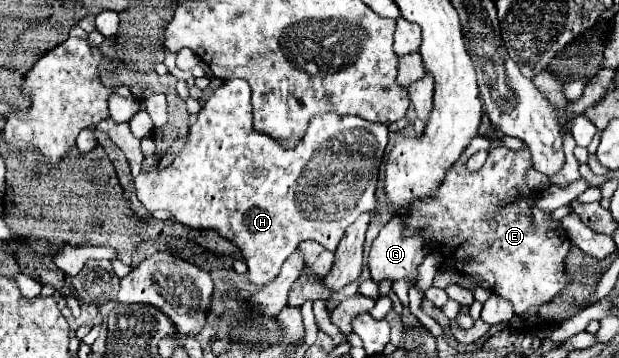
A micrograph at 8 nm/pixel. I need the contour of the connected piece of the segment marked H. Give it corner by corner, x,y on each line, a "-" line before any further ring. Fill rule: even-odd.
231,79
231,81
225,81
211,97
209,101
203,105
203,109
199,111
199,119
197,123
189,129
188,143
181,153
177,155
171,165
165,169
159,169
159,167
153,167
149,171
141,171
137,177
135,177
135,193
137,193
137,199
143,203
143,207
147,211
157,211
157,209
167,209
173,213
173,217
177,217
181,223
189,225
189,227
195,227
195,229
213,229
217,231
221,237
229,239
235,247
241,249
243,257
245,257
245,263
249,267
249,279
251,283
263,287
267,285
269,281
273,281
283,265
283,261
295,251
295,247
305,241
305,239
317,239
323,247
327,249
337,249
345,229
365,211
373,211
379,203
377,199
377,181
379,181
379,167
381,167
381,161
383,161
383,155
385,155
385,147
387,147
387,137
389,137
389,131
387,131
387,125
383,123
369,123
365,119
359,119
359,117
339,117
337,113
323,113
323,115
315,115
311,121
309,121
309,127
307,127
307,133
303,137
301,143
297,143
295,147
291,149
285,149
279,141
271,139
269,135
265,133
259,133
253,129
253,107
251,107
251,89
249,89
249,83
245,79

